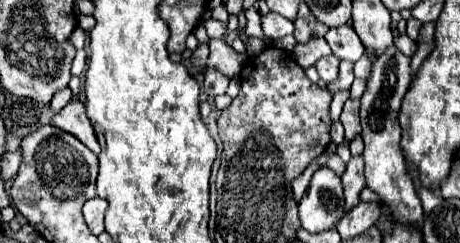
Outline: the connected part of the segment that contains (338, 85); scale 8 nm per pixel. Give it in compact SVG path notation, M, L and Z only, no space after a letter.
M340 62L340 72L338 72L338 78L334 82L328 82L328 90L332 94L336 92L342 92L342 90L348 90L352 80L354 80L354 74L352 74L352 62Z

